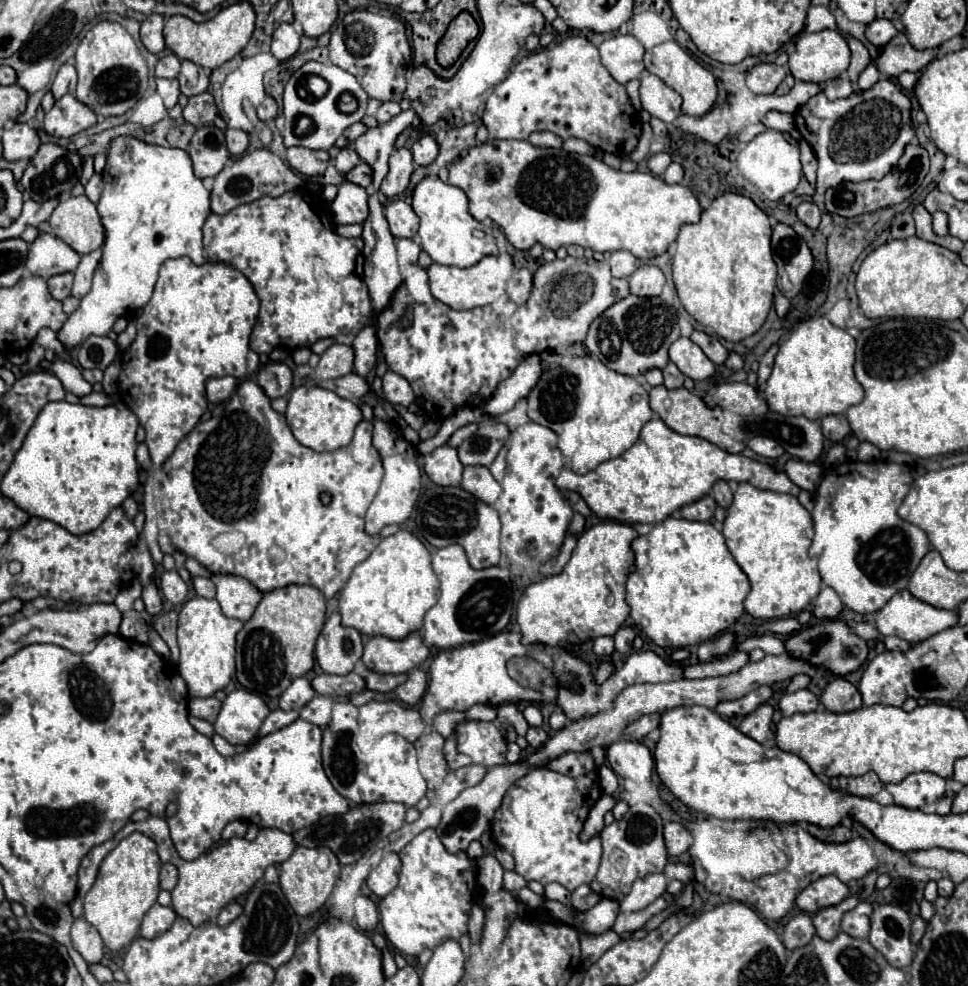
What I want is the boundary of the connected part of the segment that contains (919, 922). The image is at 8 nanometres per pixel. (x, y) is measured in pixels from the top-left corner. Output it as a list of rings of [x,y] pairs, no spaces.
[[[915,916],[913,918],[913,926],[911,926],[911,942],[913,944],[919,944],[919,940],[921,940],[921,936],[923,936],[923,932],[925,932],[925,920],[921,918],[921,916]]]

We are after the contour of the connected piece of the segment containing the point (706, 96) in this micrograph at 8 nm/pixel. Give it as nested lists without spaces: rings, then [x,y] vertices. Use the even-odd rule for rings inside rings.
[[[667,40],[663,44],[657,44],[655,48],[647,50],[645,52],[645,68],[659,76],[669,88],[673,88],[681,98],[683,98],[683,104],[681,104],[681,110],[687,114],[687,116],[703,116],[711,110],[715,98],[717,98],[717,82],[715,82],[715,76],[703,68],[701,64],[697,64],[675,40]]]

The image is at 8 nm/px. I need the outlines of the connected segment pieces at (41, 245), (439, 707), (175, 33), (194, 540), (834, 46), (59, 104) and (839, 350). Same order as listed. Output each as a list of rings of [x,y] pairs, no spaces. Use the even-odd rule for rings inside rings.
[[[39,234],[29,246],[27,268],[31,274],[51,278],[63,272],[73,272],[81,256],[53,234]]]
[[[499,632],[487,640],[481,640],[477,644],[463,644],[459,648],[443,650],[429,666],[429,688],[421,702],[421,718],[425,724],[431,724],[435,714],[443,710],[467,710],[475,704],[489,704],[489,706],[503,706],[503,704],[515,704],[521,700],[535,702],[537,692],[529,692],[529,688],[519,686],[515,680],[507,674],[507,660],[513,657],[531,656],[539,660],[545,668],[551,668],[561,676],[561,672],[589,672],[589,666],[585,666],[579,658],[573,660],[573,656],[559,646],[547,646],[547,644],[523,644],[521,634],[517,632]]]
[[[239,2],[233,6],[223,8],[215,18],[207,22],[193,22],[185,16],[169,16],[165,20],[163,36],[165,36],[165,46],[175,52],[179,60],[191,60],[203,68],[217,68],[237,56],[249,42],[251,34],[255,30],[255,12],[249,2]]]
[[[241,380],[225,406],[221,424],[213,424],[213,428],[209,428],[209,424],[197,424],[165,460],[163,472],[167,476],[163,476],[165,480],[161,482],[159,494],[163,516],[161,528],[177,550],[201,562],[211,574],[241,576],[259,592],[271,592],[289,584],[309,584],[321,590],[325,600],[331,600],[345,586],[353,568],[381,542],[381,536],[369,536],[363,530],[363,516],[383,478],[381,458],[371,436],[373,424],[363,420],[355,428],[349,446],[317,454],[295,440],[285,416],[271,408],[271,400],[257,382]],[[323,492],[331,496],[327,506],[319,498]],[[231,530],[239,530],[247,536],[245,548],[233,558],[213,550],[213,538]]]
[[[821,30],[821,32],[801,32],[795,44],[795,52],[789,56],[788,66],[791,74],[803,82],[827,82],[841,76],[851,60],[851,52],[847,40],[837,30]]]
[[[65,94],[61,100],[55,102],[55,106],[45,114],[43,130],[55,138],[71,138],[79,134],[81,130],[93,126],[97,122],[95,112],[81,104],[71,94]]]
[[[814,315],[794,328],[791,332],[791,336],[781,342],[779,352],[777,352],[777,358],[775,358],[773,372],[771,372],[769,380],[765,382],[765,398],[767,398],[767,404],[769,404],[769,408],[771,408],[773,412],[781,412],[783,416],[805,416],[805,418],[809,418],[809,420],[823,420],[823,418],[829,416],[829,414],[843,414],[849,406],[855,406],[855,404],[859,404],[859,402],[863,400],[863,388],[861,388],[861,384],[855,380],[853,364],[855,364],[855,338],[849,336],[847,330],[833,326],[825,316]]]

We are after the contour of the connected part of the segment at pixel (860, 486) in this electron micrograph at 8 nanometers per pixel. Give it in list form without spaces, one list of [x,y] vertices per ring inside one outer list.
[[[843,462],[841,466],[827,468],[823,480],[815,492],[813,528],[815,536],[809,548],[809,556],[819,562],[819,574],[827,586],[831,586],[841,602],[859,614],[873,614],[881,610],[891,596],[907,588],[911,574],[919,566],[921,558],[929,552],[927,534],[897,516],[897,508],[907,496],[913,482],[913,472],[905,464],[893,462]]]

